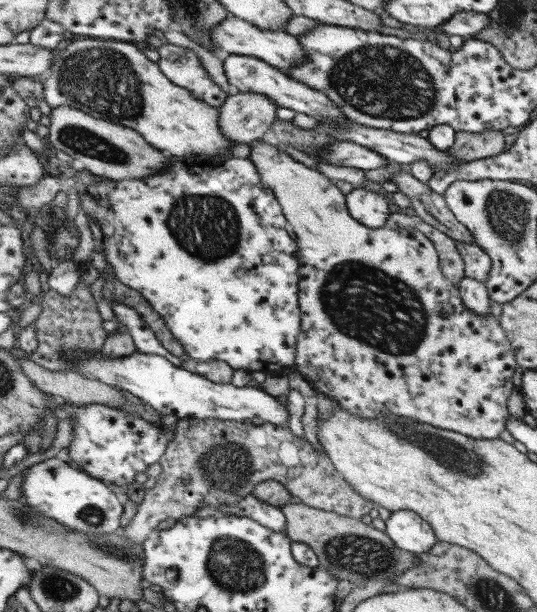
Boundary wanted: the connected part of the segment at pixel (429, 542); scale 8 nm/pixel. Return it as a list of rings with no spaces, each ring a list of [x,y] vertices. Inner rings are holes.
[[[410,509],[391,512],[384,531],[403,551],[421,555],[429,551],[438,539],[434,529],[418,513]]]

